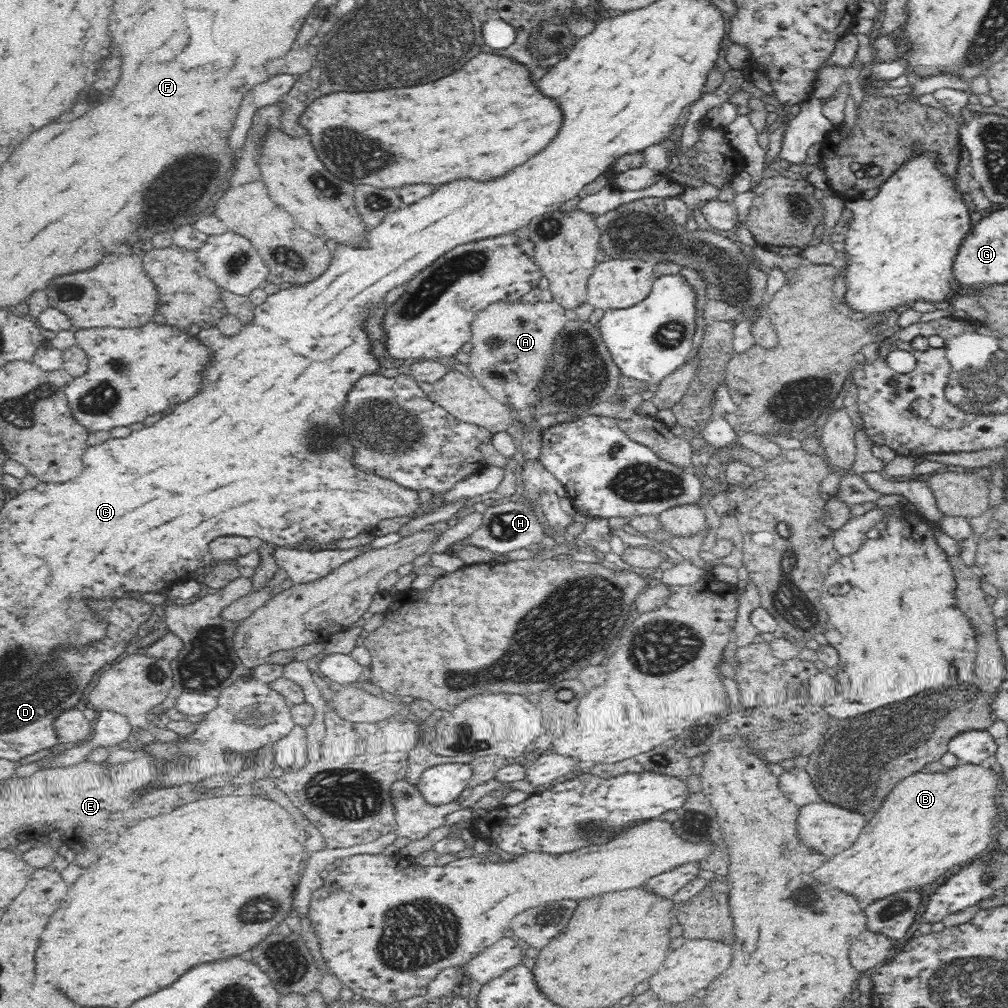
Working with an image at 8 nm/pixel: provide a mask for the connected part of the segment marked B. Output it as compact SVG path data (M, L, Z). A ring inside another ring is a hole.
M961 762L946 772L918 772L903 778L883 805L867 818L848 850L832 856L812 876L818 884L844 892L866 904L894 894L908 891L923 893L932 889L938 876L944 876L952 867L968 866L992 848L995 834L992 831L1000 821L1000 814L1004 813L996 803L996 798L1005 794L998 789L999 785L1000 777L993 769Z

